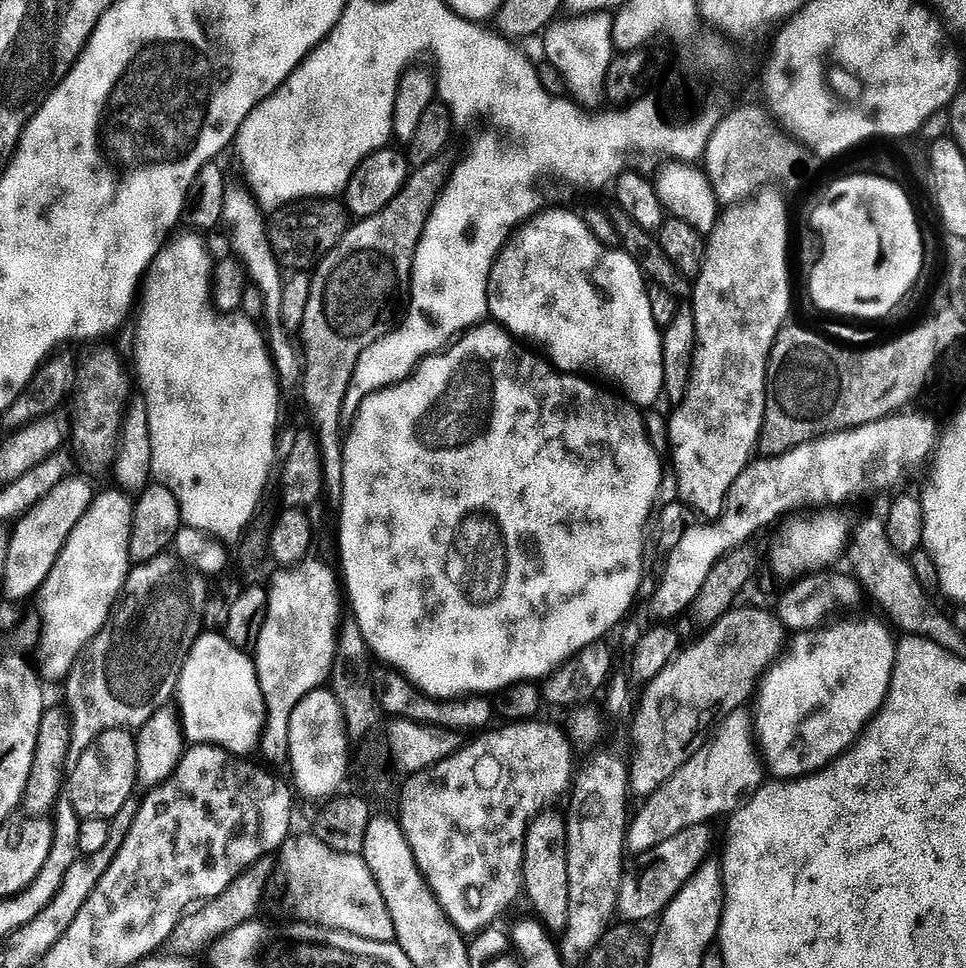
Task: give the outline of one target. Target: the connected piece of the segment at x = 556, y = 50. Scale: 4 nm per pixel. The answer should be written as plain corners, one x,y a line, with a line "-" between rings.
587,12
585,16
573,15
572,20
555,23
546,32
548,41
544,44
547,63
558,66
562,78
566,78
567,95
585,110
596,110
600,103
605,103
607,93
608,71
614,59
612,43
612,12

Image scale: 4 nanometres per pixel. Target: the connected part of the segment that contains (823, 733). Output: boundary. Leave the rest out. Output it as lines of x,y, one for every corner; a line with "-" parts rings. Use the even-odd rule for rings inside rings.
868,616
865,620
840,620
837,624
828,622
797,631
780,658
760,678
754,695
754,739
767,771
776,775
773,777
787,782
811,776
834,763
864,735
864,729
884,705
892,685
892,673
898,668
898,640
892,637
893,629
887,626

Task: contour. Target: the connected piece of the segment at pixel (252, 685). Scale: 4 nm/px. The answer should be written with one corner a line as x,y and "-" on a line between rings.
211,630
201,633
199,639
196,640
191,652
188,655
186,666
183,667
183,672
179,678
179,686
176,695
176,708
179,713
179,719
183,730
185,739
191,744
213,744
216,747
227,749
227,751
236,758
249,757
248,754
254,752
259,747
260,736
264,731
264,723
267,720
267,708
265,706
264,695
261,692
260,679
257,676
257,670
253,657
240,649
233,646
232,643
225,637
223,633
218,634
211,632

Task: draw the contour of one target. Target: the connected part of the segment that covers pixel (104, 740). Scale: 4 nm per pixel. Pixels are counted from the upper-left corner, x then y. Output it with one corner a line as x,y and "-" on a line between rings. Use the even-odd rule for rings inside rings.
127,728
106,730
71,765
66,776
66,799
74,806
81,820
102,818
111,821
127,800
134,796
138,788
136,739

